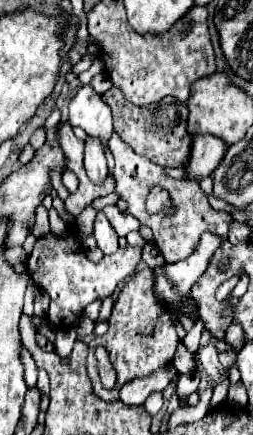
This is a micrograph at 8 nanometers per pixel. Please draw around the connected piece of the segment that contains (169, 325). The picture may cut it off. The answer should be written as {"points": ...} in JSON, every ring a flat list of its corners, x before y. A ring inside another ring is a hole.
{"points":[[144,267,132,279,126,281,126,285,120,289,118,297,114,299,112,315,108,319,108,331,102,337,94,337,88,345,90,347,88,377,92,381,92,391,102,401,108,401,108,403,118,401,118,391,124,383,138,379,138,377,146,377,146,375,154,373,156,369,168,365,174,359,176,345,178,345,178,335,176,335,176,329,174,329,174,321,172,321,166,305,162,301,158,301,158,297,154,295,154,273,152,273,152,269],[98,345,106,347,108,353,110,353,110,361,112,361,116,373,118,373,116,389,108,391,100,385,98,369,96,369,96,357,94,357,94,349]]}

